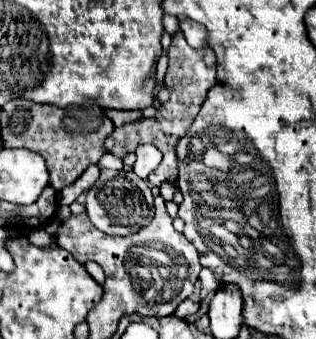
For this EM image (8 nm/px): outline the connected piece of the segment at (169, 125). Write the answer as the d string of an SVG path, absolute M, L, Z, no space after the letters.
M177 31L173 35L173 41L171 41L171 47L169 47L169 69L167 69L167 75L163 79L163 85L171 91L171 97L169 101L165 101L161 105L161 109L157 111L155 117L151 119L137 119L135 123L131 125L123 125L123 127L117 127L107 143L105 143L105 151L107 153L113 153L117 157L123 157L125 153L133 153L135 147L139 147L141 143L151 143L155 145L161 153L163 153L163 161L161 165L157 167L157 171L149 173L147 181L155 187L161 187L161 183L169 181L169 183L175 183L177 181L177 159L175 159L175 143L177 139L191 127L193 119L197 117L205 97L207 97L207 91L211 89L211 85L215 85L215 65L213 65L213 57L207 49L195 49L195 47L189 47L183 33Z

